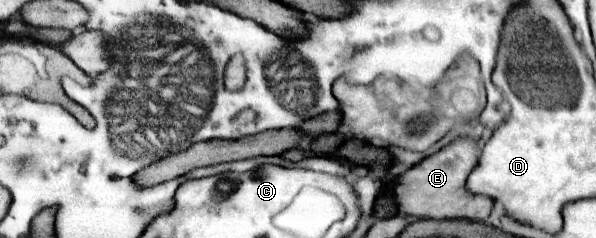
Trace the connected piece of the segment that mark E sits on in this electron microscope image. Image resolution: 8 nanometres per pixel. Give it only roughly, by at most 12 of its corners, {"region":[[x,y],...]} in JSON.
{"region":[[456,138],[396,178],[398,210],[416,218],[488,218],[492,200],[464,192],[478,164]]}

